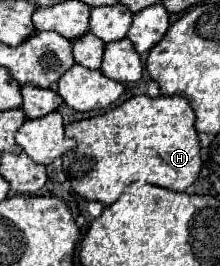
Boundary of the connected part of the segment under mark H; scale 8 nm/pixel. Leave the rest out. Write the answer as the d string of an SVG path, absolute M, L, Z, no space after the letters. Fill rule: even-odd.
M137 95L103 115L65 127L65 135L77 141L75 151L65 153L63 159L73 191L103 205L115 203L121 191L135 181L185 191L199 179L203 165L195 113L181 95Z

